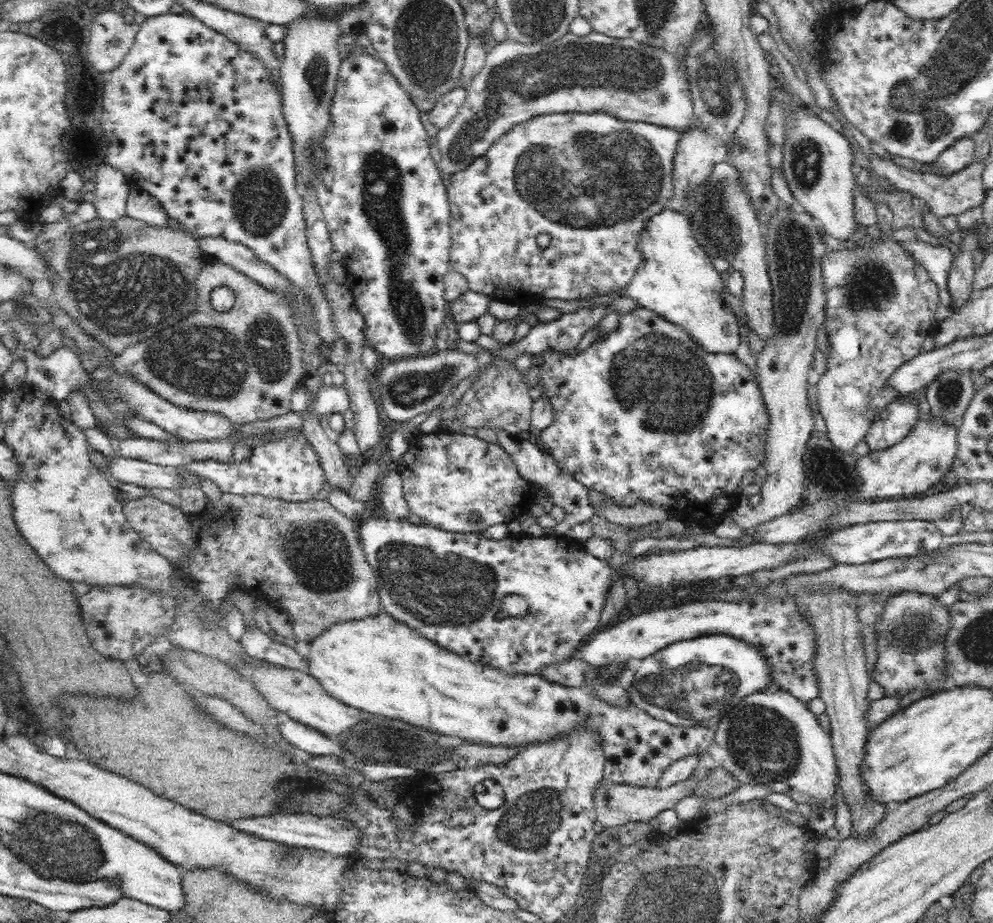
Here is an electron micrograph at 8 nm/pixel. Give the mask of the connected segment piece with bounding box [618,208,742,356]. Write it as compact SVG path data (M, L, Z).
M665 209L648 224L642 248L646 262L618 296L630 298L636 306L647 308L683 328L704 352L736 355L742 342L742 328L738 316L726 303L727 282L716 270L704 243L693 234L689 222L671 209Z

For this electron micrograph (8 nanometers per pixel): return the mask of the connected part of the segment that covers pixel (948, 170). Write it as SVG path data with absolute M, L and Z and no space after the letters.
M968 138L960 140L955 147L942 152L934 162L936 175L950 177L970 167L974 158L974 148L974 142Z

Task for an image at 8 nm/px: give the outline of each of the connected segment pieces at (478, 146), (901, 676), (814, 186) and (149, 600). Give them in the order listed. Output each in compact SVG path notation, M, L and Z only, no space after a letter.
M591 30L585 36L578 37L573 35L573 32L568 32L562 40L552 44L552 46L540 46L539 44L516 44L511 40L504 42L504 44L496 45L491 52L486 54L484 66L480 72L473 78L472 86L466 91L466 98L461 108L457 112L455 118L450 124L444 128L443 132L439 133L439 149L442 160L438 164L438 169L444 175L450 175L454 172L462 170L473 164L472 158L486 155L486 152L506 133L511 132L512 128L526 122L528 119L540 116L543 114L550 114L555 112L608 112L610 116L615 116L620 120L626 121L644 121L645 123L657 124L665 127L679 128L681 131L690 121L693 121L693 103L697 98L690 96L685 92L685 84L680 78L677 71L676 61L671 56L665 53L664 50L658 50L646 46L644 43L636 42L632 39L616 39L610 38L605 34Z
M900 591L884 598L879 607L879 619L875 624L875 638L878 658L874 662L871 681L882 688L884 699L902 699L912 692L931 694L934 696L941 691L938 688L948 688L953 676L948 671L950 664L950 632L955 621L951 616L951 606L940 599L940 595L918 591Z
M772 78L774 86L767 96L771 107L776 106L783 114L785 142L782 148L784 178L793 196L810 213L820 227L838 240L848 238L856 228L852 202L854 202L854 174L852 173L852 149L846 136L836 132L816 112L806 106L792 92L788 82Z
M94 586L84 595L78 595L82 607L83 622L92 645L104 656L126 661L135 655L148 650L150 640L154 635L164 634L175 622L178 616L173 608L160 600L157 596L150 595L139 588L122 588L120 586Z

